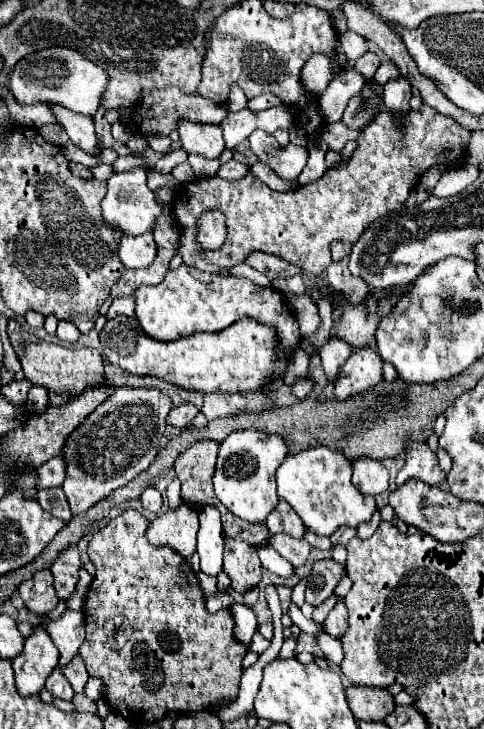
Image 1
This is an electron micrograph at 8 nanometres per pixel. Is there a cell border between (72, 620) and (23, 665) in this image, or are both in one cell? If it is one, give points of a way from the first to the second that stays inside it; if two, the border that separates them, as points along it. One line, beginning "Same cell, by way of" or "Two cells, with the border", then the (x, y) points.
Two cells, with the border (46, 630), (46, 632), (51, 636), (51, 639), (53, 640), (55, 647), (57, 647), (57, 649), (59, 650), (59, 667)

